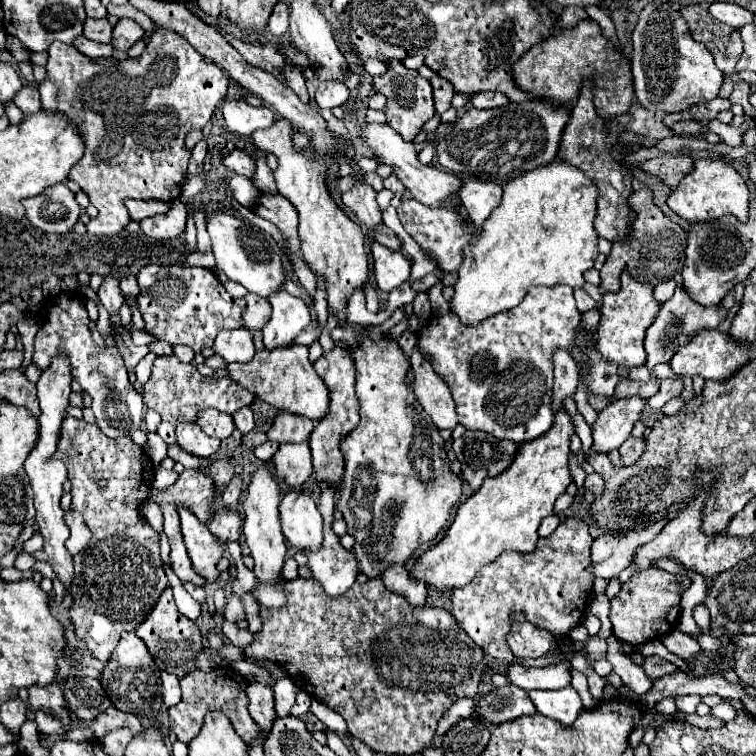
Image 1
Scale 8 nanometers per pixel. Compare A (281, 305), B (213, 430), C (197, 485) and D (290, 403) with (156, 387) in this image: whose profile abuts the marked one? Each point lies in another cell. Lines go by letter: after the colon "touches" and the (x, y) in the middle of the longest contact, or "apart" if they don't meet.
A: apart
B: touches (213, 408)
C: apart
D: touches (243, 386)

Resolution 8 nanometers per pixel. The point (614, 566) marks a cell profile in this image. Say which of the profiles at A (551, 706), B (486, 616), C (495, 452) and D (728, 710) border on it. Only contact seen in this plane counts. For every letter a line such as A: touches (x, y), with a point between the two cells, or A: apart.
A: apart
B: touches (590, 561)
C: apart
D: apart

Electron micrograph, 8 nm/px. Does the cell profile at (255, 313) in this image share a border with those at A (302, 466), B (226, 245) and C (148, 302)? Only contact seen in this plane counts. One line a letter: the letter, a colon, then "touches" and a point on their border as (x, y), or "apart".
A: apart
B: touches (258, 294)
C: touches (243, 311)

